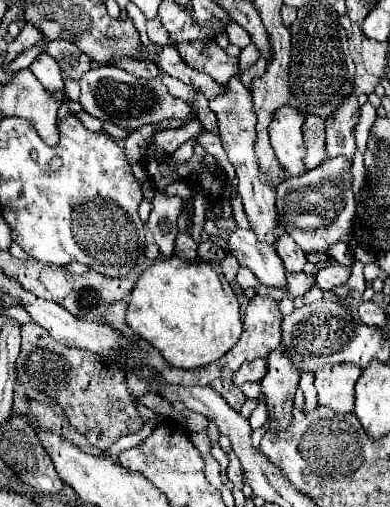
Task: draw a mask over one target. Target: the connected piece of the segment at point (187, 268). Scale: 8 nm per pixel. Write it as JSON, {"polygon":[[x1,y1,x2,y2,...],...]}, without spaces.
{"polygon":[[176,255,170,259,156,261,138,277,128,299,126,323,130,325,134,335,148,341,162,353,162,357,170,365,180,369,196,369,220,359,226,351,230,351,230,347,234,347,234,343,240,339,242,333,240,305,230,283,224,279,220,265,202,261,190,263]]}

